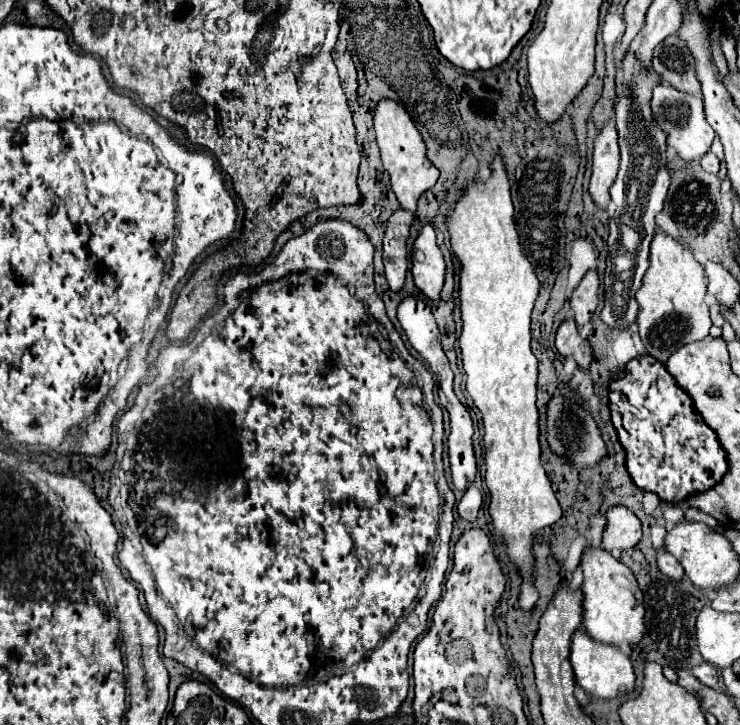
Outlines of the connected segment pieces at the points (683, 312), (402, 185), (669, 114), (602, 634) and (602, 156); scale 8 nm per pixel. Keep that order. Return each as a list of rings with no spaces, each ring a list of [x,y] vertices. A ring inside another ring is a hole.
[[[656,231],[650,251],[650,269],[644,275],[642,289],[636,293],[636,301],[640,303],[638,327],[648,355],[666,363],[682,345],[708,337],[712,321],[704,301],[706,285],[704,267],[694,259],[692,251],[680,239]]]
[[[382,99],[374,109],[374,129],[376,129],[376,141],[380,147],[384,169],[390,173],[392,191],[396,193],[402,209],[416,213],[416,205],[418,205],[420,195],[430,191],[436,185],[440,171],[426,157],[426,145],[422,141],[422,135],[400,103],[390,101],[390,99]]]
[[[658,85],[654,87],[654,97],[652,97],[652,111],[654,111],[654,121],[660,125],[662,131],[668,133],[668,145],[676,149],[676,153],[684,161],[692,161],[708,153],[712,139],[716,137],[714,129],[708,125],[704,117],[704,105],[700,97],[676,91],[670,85]]]
[[[596,547],[596,549],[586,549],[582,553],[582,571],[584,571],[584,621],[582,621],[582,629],[600,643],[608,643],[614,647],[620,647],[622,643],[626,645],[636,645],[642,637],[644,637],[644,605],[642,605],[642,593],[638,587],[636,577],[632,575],[632,571],[622,563],[616,561],[610,553],[606,553],[604,549]]]
[[[606,125],[594,141],[594,155],[592,155],[592,177],[590,177],[590,195],[592,201],[606,209],[610,203],[610,185],[616,179],[620,165],[620,151],[618,151],[618,133],[614,125]]]

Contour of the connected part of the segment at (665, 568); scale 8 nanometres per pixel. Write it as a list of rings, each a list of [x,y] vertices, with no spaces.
[[[658,547],[656,549],[656,561],[658,561],[658,569],[670,577],[670,579],[676,579],[680,581],[684,577],[684,569],[678,565],[678,561],[664,549],[664,547]]]

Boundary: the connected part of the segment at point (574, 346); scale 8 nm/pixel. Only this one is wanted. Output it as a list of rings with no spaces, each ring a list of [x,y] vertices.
[[[564,319],[556,331],[556,349],[558,353],[562,353],[562,357],[572,355],[578,363],[578,367],[588,369],[590,361],[592,361],[592,347],[588,343],[588,339],[584,339],[578,333],[576,321],[574,319]]]

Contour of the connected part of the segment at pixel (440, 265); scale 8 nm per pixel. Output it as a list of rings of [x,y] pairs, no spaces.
[[[432,225],[422,227],[416,243],[414,243],[414,257],[412,257],[412,275],[418,291],[426,295],[430,301],[440,301],[440,291],[444,285],[444,271],[446,261],[436,245],[436,233]]]

